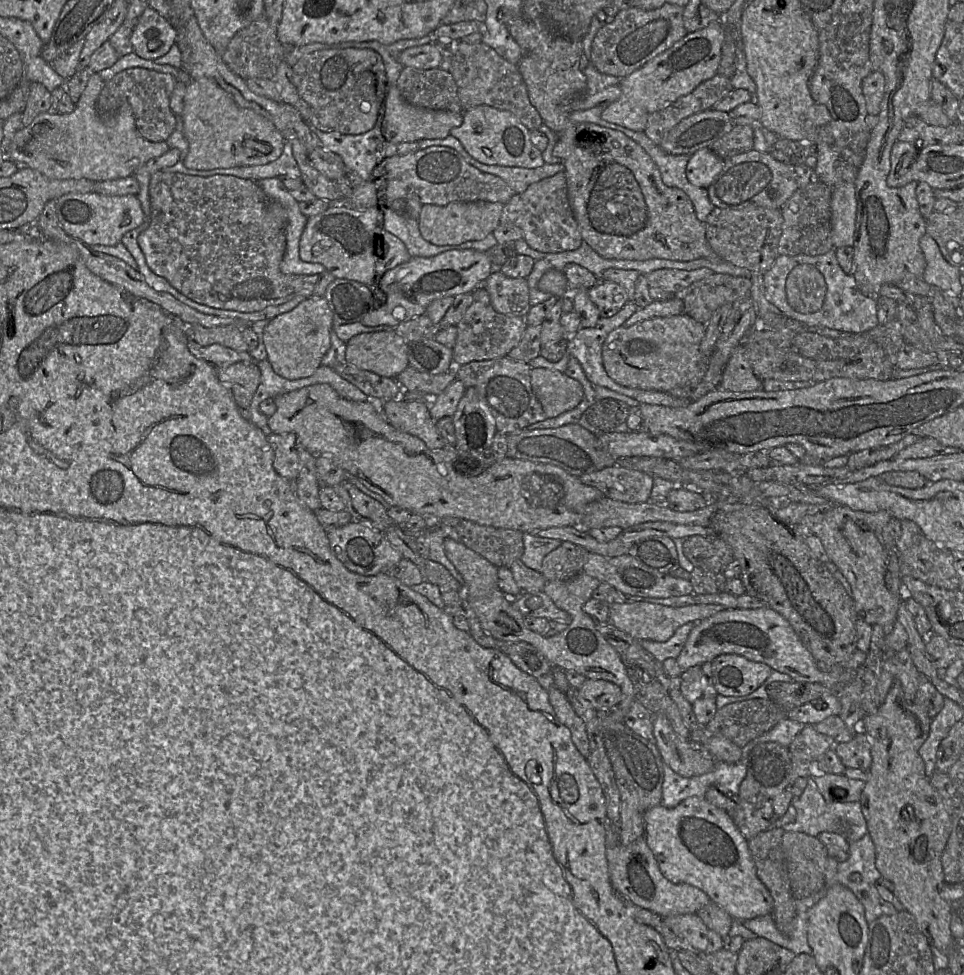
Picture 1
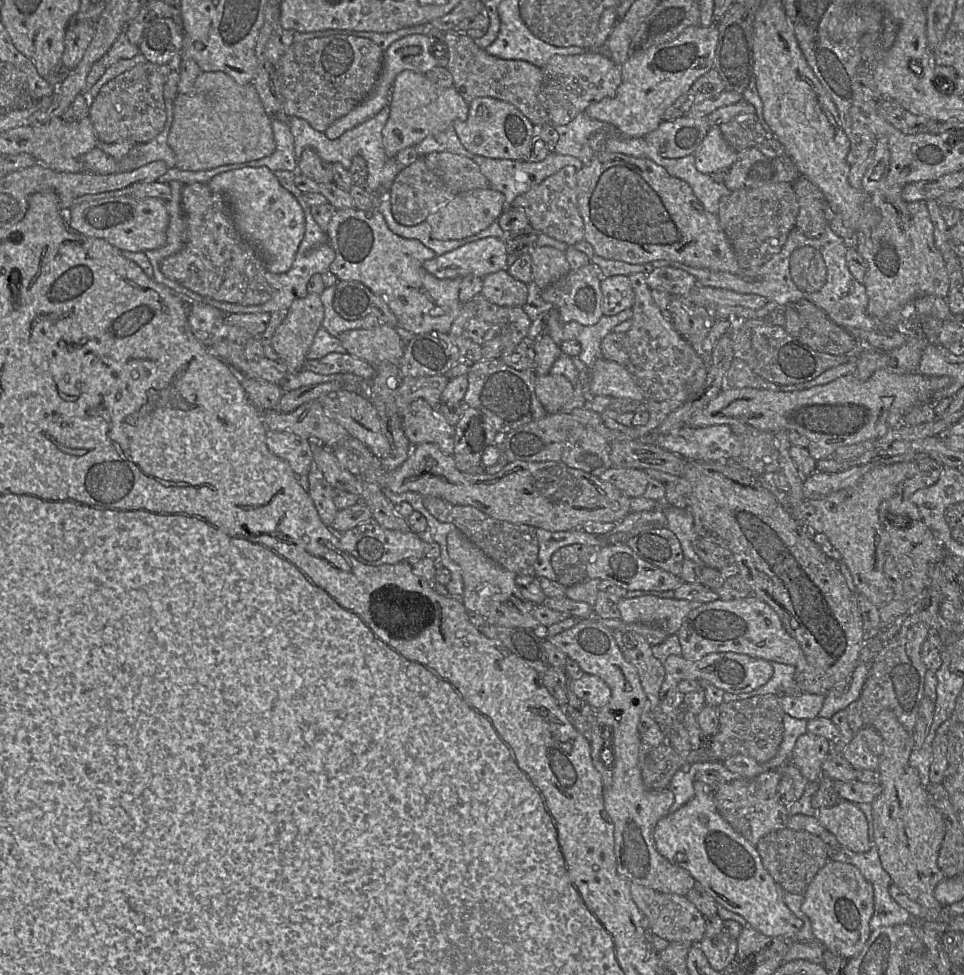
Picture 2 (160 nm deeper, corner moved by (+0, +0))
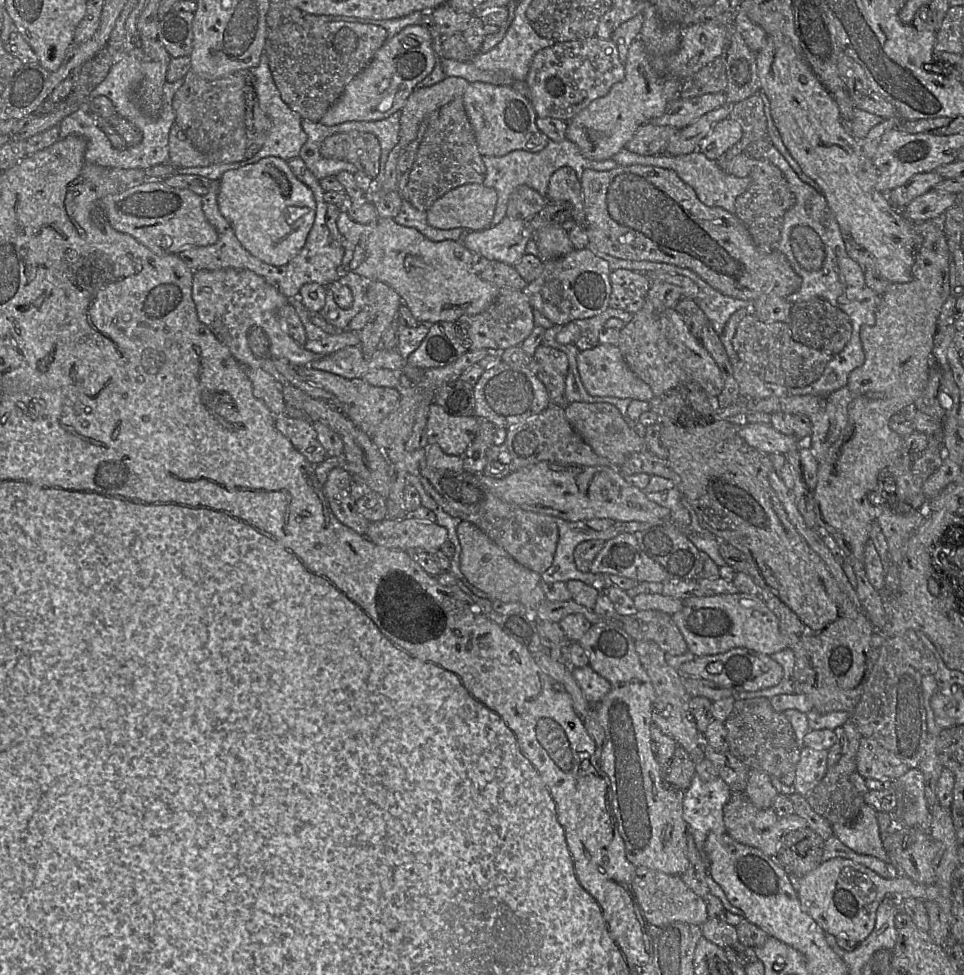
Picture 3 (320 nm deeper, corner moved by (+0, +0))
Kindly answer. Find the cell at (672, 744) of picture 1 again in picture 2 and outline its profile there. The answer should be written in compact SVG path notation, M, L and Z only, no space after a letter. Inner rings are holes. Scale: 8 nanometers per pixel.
M715 652L702 657L700 660L687 660L682 655L670 655L663 663L665 679L659 692L661 711L665 714L679 714L681 720L682 703L680 702L677 686L682 680L696 680L710 684L730 693L747 693L763 686L773 675L770 662L752 658L736 652Z

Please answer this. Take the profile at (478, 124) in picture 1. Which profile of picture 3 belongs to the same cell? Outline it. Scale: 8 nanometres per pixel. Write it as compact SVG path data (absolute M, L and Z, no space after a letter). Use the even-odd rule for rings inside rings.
M480 81L469 83L463 103L478 150L484 157L502 157L515 150L539 152L549 142L536 125L537 115L531 101L510 86Z

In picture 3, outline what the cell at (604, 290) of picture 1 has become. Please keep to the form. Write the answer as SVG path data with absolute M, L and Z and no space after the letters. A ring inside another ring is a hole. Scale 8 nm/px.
M618 269L611 271L609 281L611 293L608 308L632 314L642 308L650 288L650 280L647 275Z

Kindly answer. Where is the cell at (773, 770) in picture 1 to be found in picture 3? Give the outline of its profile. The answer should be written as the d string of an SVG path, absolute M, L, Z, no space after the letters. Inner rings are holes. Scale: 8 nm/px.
M732 793L723 808L726 833L735 841L774 857L780 837L773 807L757 808L744 793Z

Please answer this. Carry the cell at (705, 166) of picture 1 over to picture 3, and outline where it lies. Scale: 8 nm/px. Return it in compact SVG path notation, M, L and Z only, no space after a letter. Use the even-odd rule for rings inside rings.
M729 117L717 122L710 133L702 139L697 150L711 160L717 160L743 135L741 126Z

